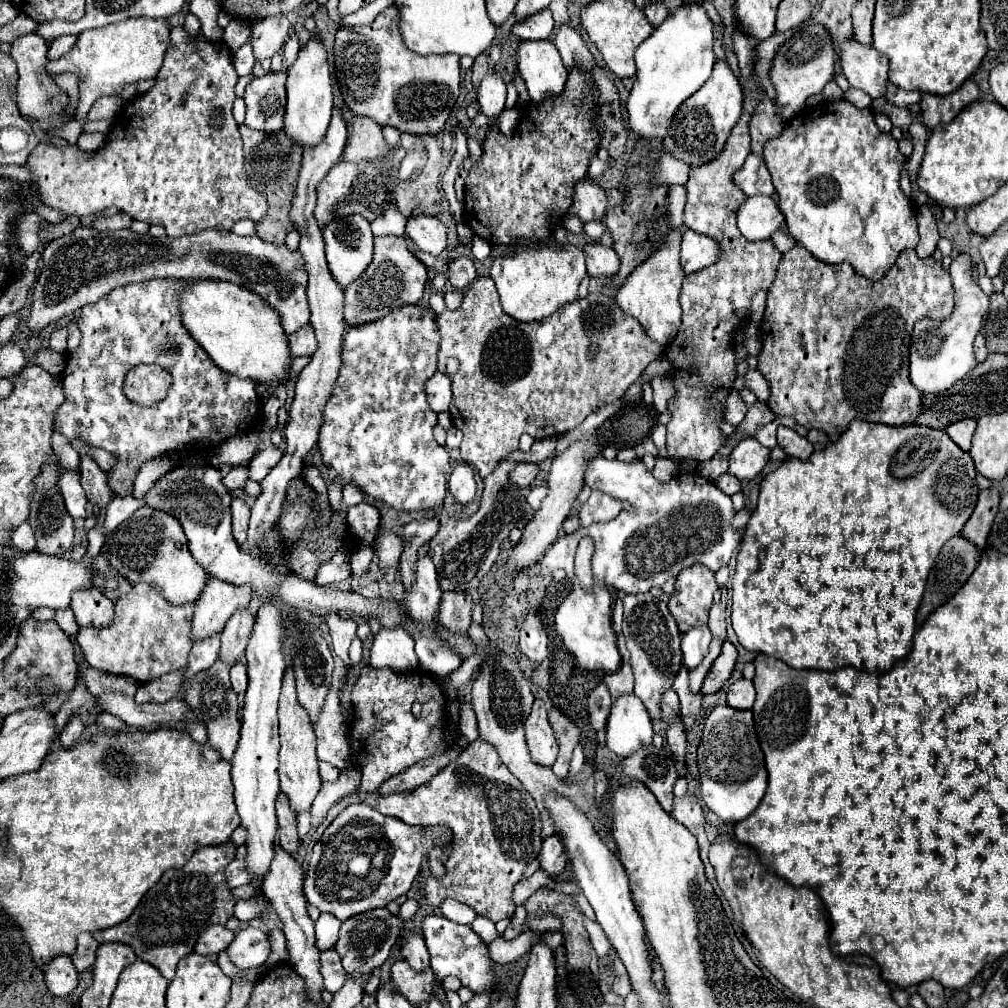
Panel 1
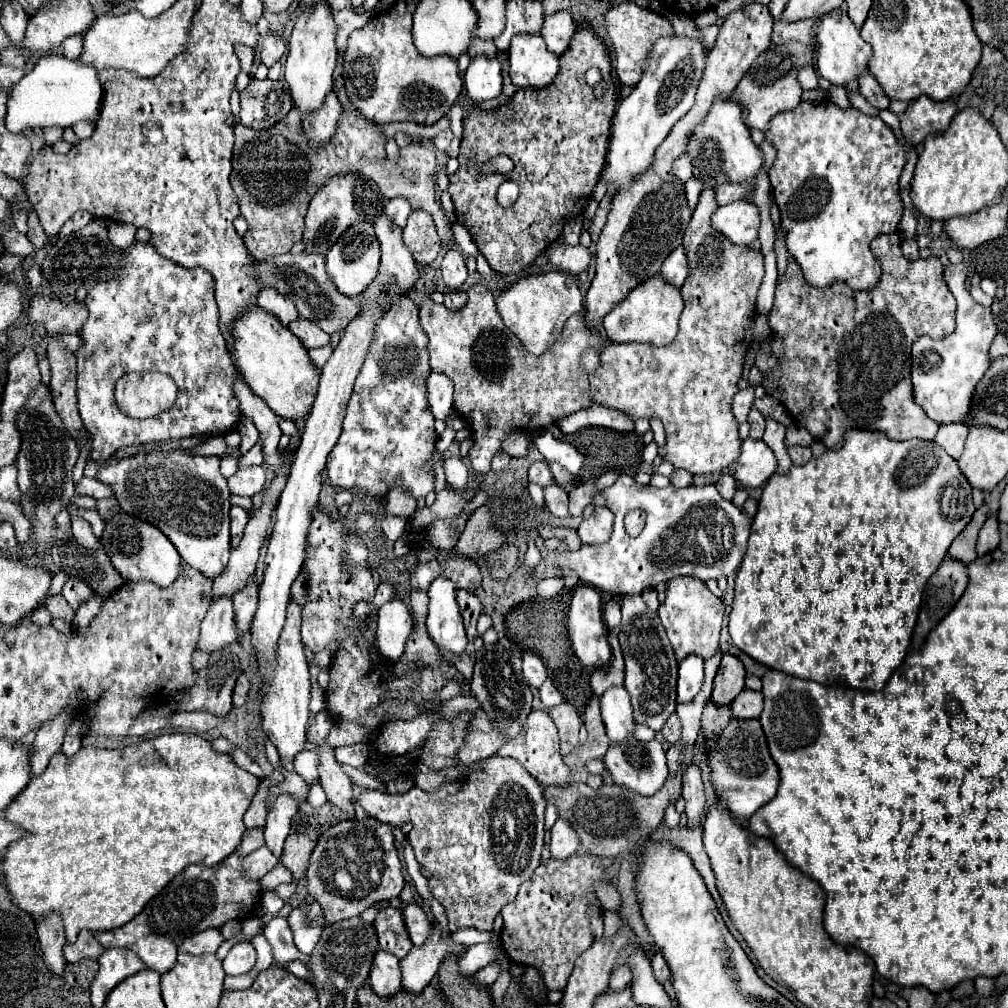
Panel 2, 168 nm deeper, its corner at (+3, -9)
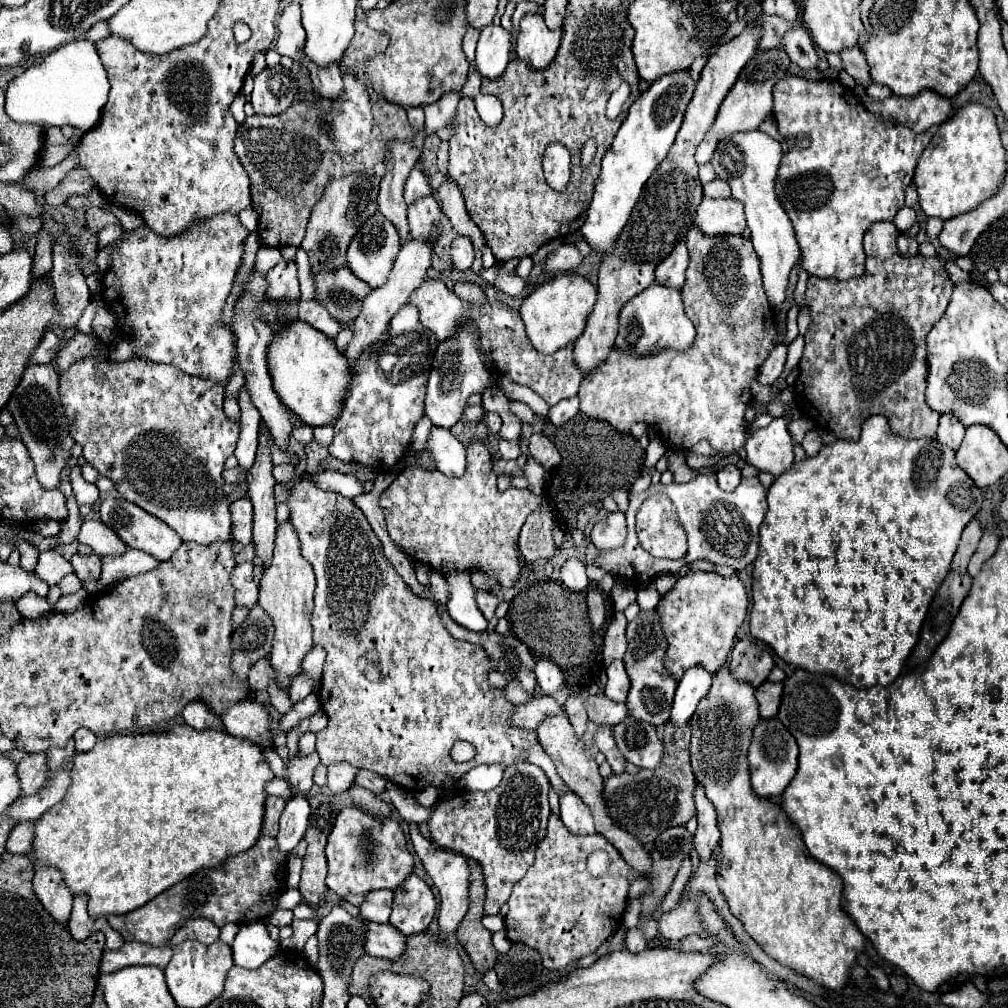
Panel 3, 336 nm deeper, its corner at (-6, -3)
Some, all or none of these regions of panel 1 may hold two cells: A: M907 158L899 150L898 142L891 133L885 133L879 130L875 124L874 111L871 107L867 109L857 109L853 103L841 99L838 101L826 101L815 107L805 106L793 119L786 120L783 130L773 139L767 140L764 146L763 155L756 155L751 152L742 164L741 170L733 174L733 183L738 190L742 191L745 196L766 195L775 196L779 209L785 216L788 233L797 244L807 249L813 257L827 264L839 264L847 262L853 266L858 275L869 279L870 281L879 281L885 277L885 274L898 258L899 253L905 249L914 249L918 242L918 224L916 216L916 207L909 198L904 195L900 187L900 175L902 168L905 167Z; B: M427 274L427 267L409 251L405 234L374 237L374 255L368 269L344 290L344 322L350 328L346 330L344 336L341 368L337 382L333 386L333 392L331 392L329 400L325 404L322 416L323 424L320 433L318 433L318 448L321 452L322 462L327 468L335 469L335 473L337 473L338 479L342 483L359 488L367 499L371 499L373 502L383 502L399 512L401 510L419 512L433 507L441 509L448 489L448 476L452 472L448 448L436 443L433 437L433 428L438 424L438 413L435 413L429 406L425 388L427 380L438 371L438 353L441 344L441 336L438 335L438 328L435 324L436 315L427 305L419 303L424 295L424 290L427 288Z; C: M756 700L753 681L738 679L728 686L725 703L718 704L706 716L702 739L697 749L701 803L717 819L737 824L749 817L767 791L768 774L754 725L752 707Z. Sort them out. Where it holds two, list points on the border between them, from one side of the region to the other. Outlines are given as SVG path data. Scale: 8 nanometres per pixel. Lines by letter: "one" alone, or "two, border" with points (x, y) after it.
A: two, border (762, 156), (772, 180), (775, 195)
B: two, border (418, 303), (402, 302), (379, 318), (349, 326)
C: two, border (724, 703), (735, 708), (748, 708), (751, 710)

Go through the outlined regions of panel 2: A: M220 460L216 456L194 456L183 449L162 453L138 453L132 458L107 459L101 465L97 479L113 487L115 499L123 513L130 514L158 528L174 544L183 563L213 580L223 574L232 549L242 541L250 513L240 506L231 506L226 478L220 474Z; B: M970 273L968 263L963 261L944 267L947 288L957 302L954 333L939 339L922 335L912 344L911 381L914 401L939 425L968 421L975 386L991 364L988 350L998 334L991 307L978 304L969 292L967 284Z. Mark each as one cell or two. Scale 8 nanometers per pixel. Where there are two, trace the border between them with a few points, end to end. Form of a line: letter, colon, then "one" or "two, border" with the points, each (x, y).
A: two, border (231, 506), (229, 510), (229, 542), (233, 548)
B: one

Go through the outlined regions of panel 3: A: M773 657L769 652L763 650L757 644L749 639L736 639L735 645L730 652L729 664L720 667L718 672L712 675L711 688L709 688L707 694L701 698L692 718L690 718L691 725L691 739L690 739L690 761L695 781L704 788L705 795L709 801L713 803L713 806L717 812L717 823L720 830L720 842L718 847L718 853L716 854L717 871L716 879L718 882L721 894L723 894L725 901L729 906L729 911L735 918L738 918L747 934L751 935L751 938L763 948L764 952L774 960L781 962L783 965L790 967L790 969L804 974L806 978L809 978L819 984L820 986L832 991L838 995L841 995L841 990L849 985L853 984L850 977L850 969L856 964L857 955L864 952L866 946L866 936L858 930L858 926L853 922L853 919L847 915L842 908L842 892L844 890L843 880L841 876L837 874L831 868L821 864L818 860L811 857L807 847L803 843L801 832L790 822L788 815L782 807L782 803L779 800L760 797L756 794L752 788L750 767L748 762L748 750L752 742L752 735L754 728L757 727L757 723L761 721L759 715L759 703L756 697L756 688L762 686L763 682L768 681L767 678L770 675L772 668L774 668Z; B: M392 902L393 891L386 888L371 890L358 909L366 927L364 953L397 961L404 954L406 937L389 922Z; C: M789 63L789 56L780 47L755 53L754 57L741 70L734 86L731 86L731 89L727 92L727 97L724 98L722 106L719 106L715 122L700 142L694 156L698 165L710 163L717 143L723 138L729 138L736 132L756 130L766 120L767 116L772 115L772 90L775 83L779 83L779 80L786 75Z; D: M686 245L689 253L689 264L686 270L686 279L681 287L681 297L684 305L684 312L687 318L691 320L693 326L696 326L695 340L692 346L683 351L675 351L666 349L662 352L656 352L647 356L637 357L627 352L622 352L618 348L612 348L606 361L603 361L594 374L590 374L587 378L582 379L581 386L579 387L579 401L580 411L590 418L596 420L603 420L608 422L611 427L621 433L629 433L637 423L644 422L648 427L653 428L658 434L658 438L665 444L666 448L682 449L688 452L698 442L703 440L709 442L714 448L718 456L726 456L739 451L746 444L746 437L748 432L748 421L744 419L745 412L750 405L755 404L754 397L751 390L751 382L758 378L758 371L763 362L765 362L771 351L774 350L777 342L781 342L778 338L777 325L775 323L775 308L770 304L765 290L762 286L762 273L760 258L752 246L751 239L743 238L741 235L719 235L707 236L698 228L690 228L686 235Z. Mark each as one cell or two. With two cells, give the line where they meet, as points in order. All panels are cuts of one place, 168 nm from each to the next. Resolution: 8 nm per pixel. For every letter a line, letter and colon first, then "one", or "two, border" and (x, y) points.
A: two, border (728, 664), (727, 667), (738, 679), (747, 681), (755, 689)
B: two, border (362, 919), (376, 921), (389, 923)
C: one
D: one

